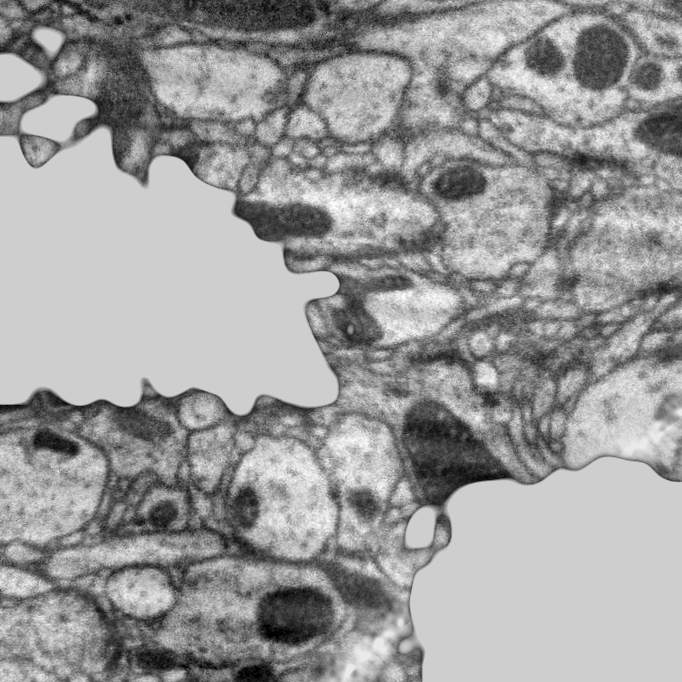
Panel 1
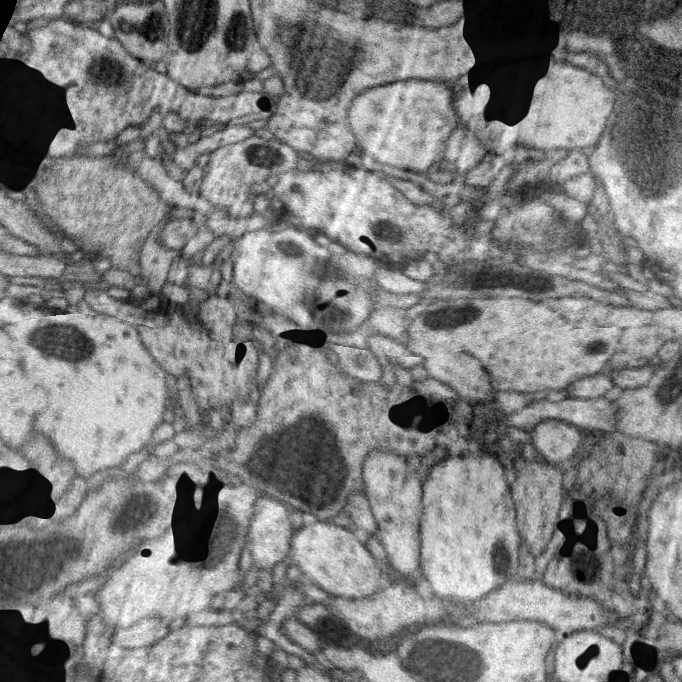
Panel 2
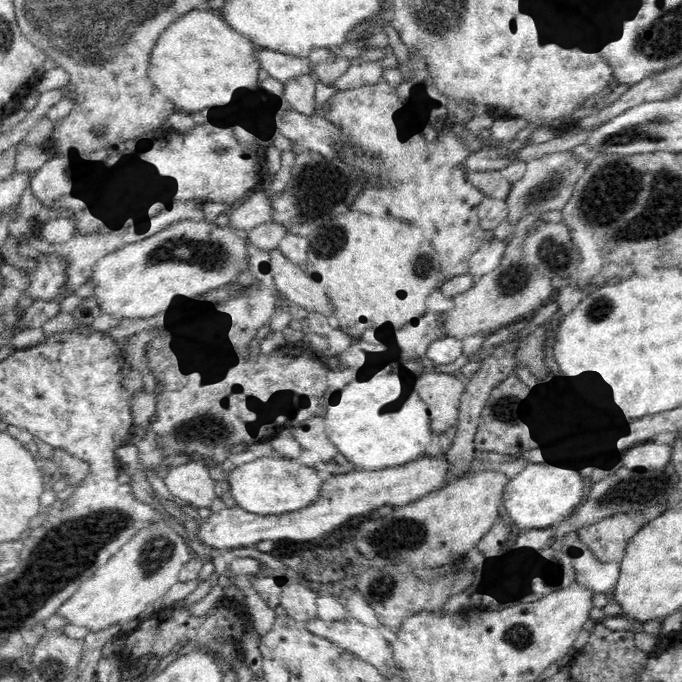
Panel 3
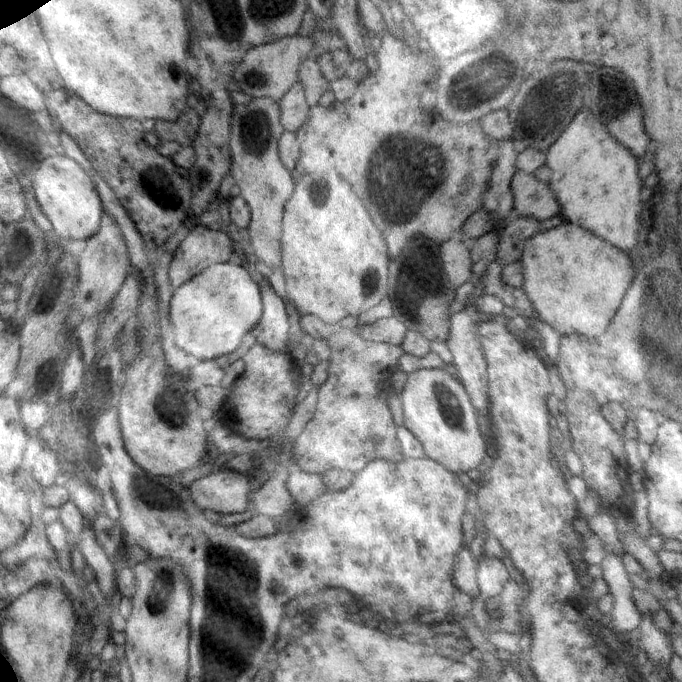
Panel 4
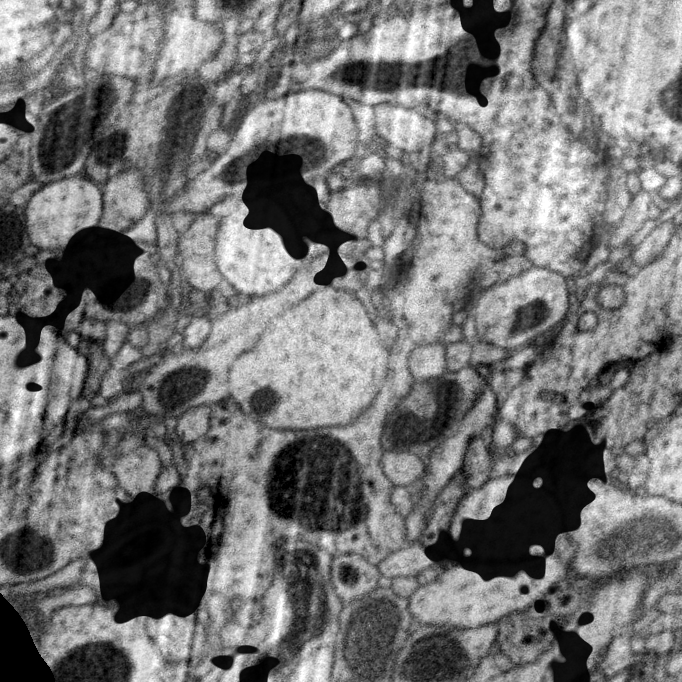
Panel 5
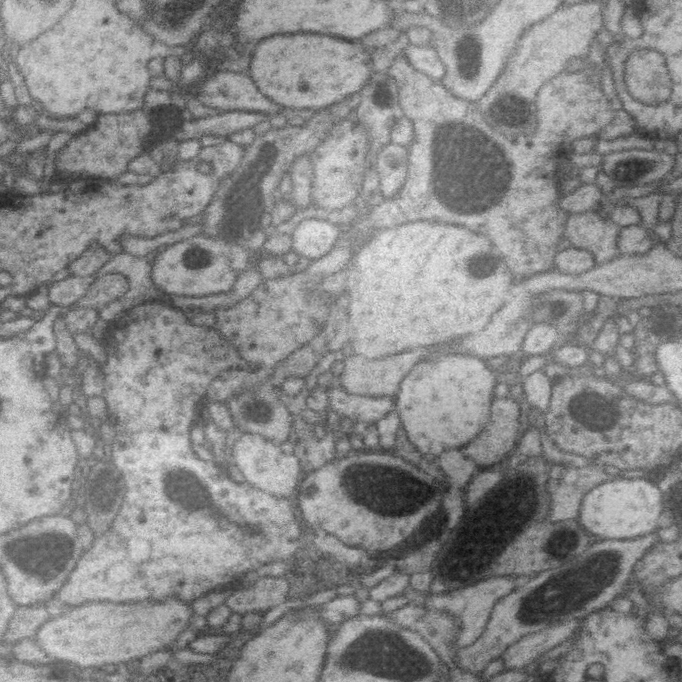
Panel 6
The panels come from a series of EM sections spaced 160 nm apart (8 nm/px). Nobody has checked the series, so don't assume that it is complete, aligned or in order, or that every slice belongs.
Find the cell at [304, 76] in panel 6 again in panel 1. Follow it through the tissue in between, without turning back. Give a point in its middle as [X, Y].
[361, 95]

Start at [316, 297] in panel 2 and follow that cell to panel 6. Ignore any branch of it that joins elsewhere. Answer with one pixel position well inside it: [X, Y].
[202, 266]

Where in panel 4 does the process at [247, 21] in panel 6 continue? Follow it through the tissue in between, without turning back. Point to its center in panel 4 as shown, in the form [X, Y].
[598, 183]

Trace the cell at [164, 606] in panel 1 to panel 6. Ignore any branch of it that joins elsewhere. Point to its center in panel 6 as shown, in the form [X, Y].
[623, 508]

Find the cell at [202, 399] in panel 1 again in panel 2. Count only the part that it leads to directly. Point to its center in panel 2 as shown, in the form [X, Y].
[555, 441]

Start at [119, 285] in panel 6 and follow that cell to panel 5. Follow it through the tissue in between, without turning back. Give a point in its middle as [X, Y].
[636, 215]

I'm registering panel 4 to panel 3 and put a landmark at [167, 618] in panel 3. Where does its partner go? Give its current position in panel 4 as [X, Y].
[110, 617]

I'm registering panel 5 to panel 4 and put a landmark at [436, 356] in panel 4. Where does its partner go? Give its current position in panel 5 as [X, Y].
[469, 369]

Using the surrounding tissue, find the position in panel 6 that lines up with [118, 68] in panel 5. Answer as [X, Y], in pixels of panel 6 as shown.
[513, 622]

